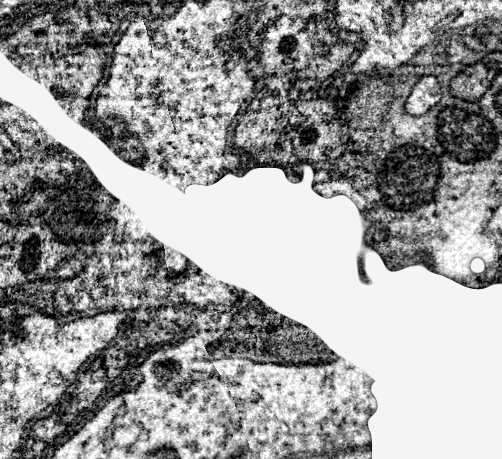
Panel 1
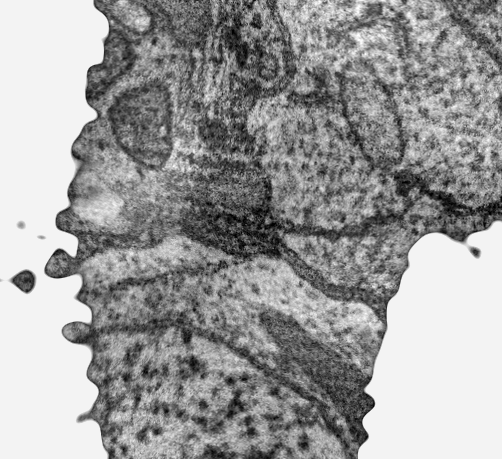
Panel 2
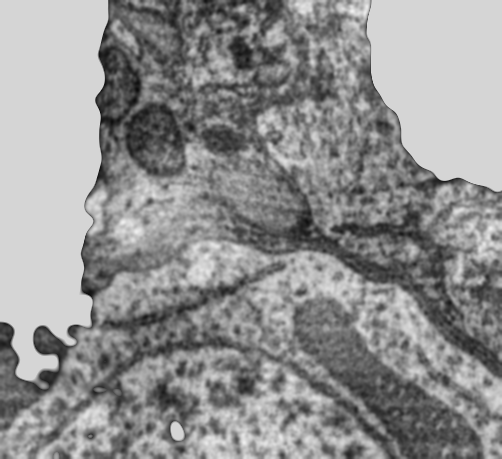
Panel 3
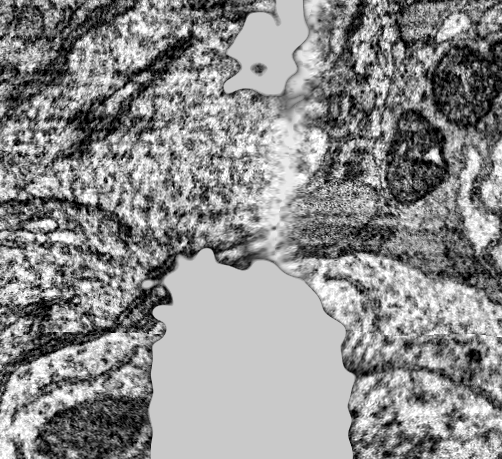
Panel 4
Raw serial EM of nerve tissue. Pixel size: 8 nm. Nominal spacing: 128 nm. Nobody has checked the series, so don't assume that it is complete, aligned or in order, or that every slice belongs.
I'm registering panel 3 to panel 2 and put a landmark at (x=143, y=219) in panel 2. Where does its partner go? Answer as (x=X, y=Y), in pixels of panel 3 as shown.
(x=169, y=236)

